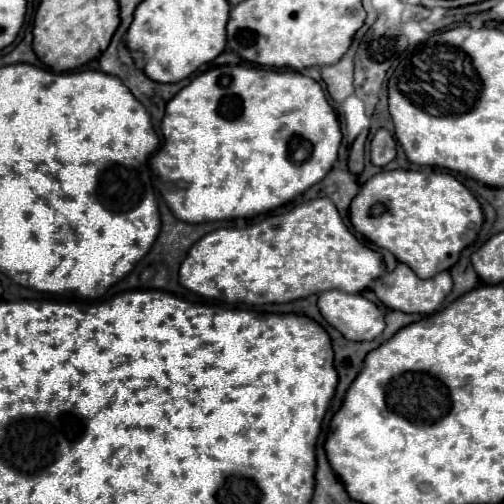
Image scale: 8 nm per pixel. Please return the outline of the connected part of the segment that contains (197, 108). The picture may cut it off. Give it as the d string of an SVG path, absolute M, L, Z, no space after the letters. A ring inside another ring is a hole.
M215 66L207 72L195 76L191 84L187 84L177 96L173 96L165 108L165 116L161 122L161 132L165 138L163 145L153 154L151 168L153 173L163 180L165 190L163 198L171 212L191 224L199 222L211 222L211 220L229 220L229 218L253 218L257 214L275 210L287 202L291 202L295 196L303 194L307 188L317 184L325 178L325 174L331 170L333 162L337 160L337 150L341 144L341 130L337 122L337 114L327 102L323 88L309 76L303 76L295 70L263 70L263 68L243 68L243 66Z

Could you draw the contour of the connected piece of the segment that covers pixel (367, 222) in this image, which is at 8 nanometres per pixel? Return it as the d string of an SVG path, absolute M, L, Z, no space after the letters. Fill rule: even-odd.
M434 167L391 170L375 174L363 184L359 194L353 198L349 218L359 234L363 234L375 246L389 250L399 262L407 264L419 278L431 278L437 272L449 270L459 260L461 250L477 238L477 232L483 224L483 212L475 196L449 172Z

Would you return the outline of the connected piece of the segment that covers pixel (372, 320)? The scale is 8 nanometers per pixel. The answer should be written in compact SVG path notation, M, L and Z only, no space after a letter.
M341 290L321 292L317 306L321 316L347 340L373 340L385 328L381 310L361 294Z

